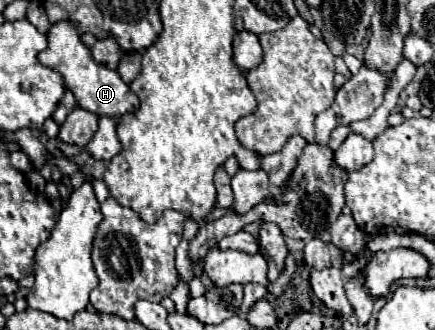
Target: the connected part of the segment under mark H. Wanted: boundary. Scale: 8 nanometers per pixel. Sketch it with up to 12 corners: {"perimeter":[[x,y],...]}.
{"perimeter":[[70,21],[38,61],[98,117],[140,107],[120,75],[92,59]]}

